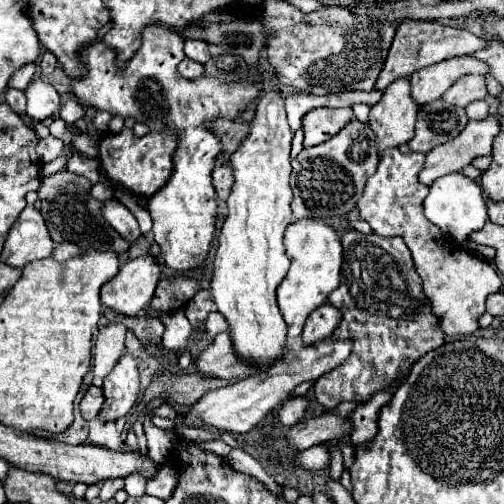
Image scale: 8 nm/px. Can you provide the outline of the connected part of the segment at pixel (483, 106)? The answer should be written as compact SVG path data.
M483 99L475 101L475 103L469 103L465 107L465 111L467 111L469 119L485 119L489 115L489 107L487 107L487 103Z

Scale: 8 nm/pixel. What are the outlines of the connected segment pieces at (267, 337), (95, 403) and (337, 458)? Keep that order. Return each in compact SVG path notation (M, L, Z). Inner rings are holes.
M265 93L255 107L253 119L249 121L249 135L239 143L237 151L229 157L235 183L227 199L229 213L221 227L219 249L213 261L211 295L217 305L217 311L221 311L231 325L231 339L237 355L241 355L247 361L253 361L259 367L271 365L275 359L283 357L283 343L287 335L287 327L275 299L275 289L289 271L289 259L283 247L283 233L291 223L291 199L293 199L293 191L289 185L289 177L291 177L289 155L291 155L293 131L287 123L287 113L283 103L285 101L281 95Z
M91 385L85 395L83 395L83 401L81 401L81 415L85 421L91 421L99 411L101 411L101 405L103 405L103 391L95 385Z
M335 441L331 447L329 447L329 451L331 451L331 477L333 479L339 479L341 477L341 471L343 471L343 455L341 455L341 449L337 447L339 445L339 441Z

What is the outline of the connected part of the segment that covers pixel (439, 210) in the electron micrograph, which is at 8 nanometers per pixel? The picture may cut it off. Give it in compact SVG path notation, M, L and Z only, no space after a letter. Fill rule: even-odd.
M451 173L451 175L443 175L439 177L431 187L429 187L429 195L423 203L425 207L425 217L435 223L445 237L461 243L469 237L469 233L479 231L483 227L483 223L487 221L487 205L485 205L485 197L481 187L465 177L463 173Z

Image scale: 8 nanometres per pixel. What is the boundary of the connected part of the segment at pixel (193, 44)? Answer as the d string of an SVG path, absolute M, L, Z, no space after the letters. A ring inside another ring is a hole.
M185 39L185 55L189 59L195 59L195 61L205 63L207 61L207 55L203 55L203 51L205 51L205 43L201 43L197 39Z

